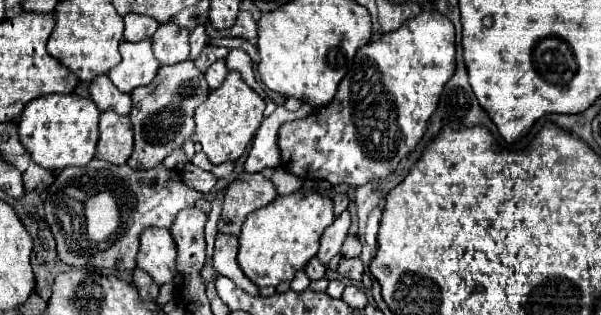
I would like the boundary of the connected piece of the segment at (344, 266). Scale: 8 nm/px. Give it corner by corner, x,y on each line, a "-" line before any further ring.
342,259
340,265
338,265
338,273
342,277
348,277
348,279
354,279
354,281
360,281
362,279
362,273
364,273
364,265
360,259

